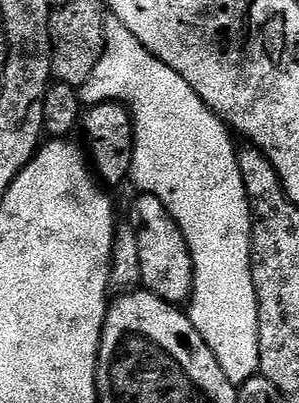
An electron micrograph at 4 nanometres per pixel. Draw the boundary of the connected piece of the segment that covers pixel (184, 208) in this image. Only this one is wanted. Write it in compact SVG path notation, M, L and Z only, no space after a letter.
M107 16L105 38L107 41L103 47L101 62L97 62L93 74L89 74L89 78L84 82L83 87L78 89L79 98L87 106L117 100L121 104L126 104L131 112L131 121L135 124L135 149L131 163L130 183L135 183L139 187L140 193L148 192L157 198L161 198L161 202L165 202L165 210L169 210L169 214L177 222L193 258L193 290L191 291L189 307L186 309L187 317L193 322L197 334L201 334L205 346L209 346L209 350L213 350L221 370L225 370L225 378L229 378L231 384L238 386L245 383L249 378L260 375L259 311L257 310L257 290L253 286L253 274L251 273L251 207L247 201L245 182L241 182L241 166L239 165L237 147L235 148L234 142L231 141L233 139L232 133L227 125L212 112L209 105L193 90L193 86L189 86L189 82L185 82L185 78L181 78L181 74L177 74L177 70L173 70L168 64L158 60L116 16Z

